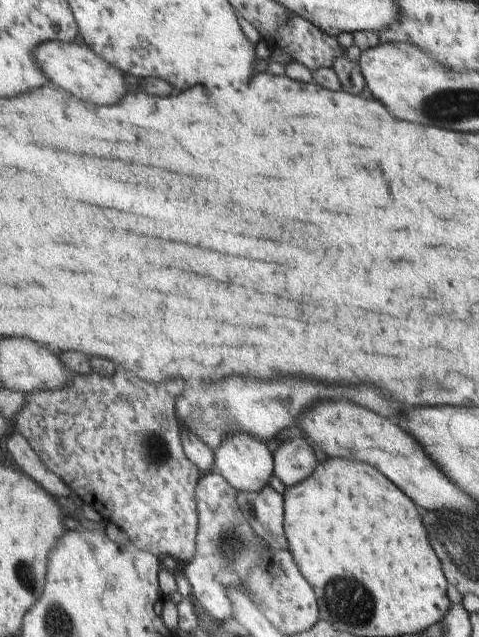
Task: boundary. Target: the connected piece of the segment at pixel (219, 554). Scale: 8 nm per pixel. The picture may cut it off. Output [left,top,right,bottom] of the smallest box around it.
[184,471,261,621]

